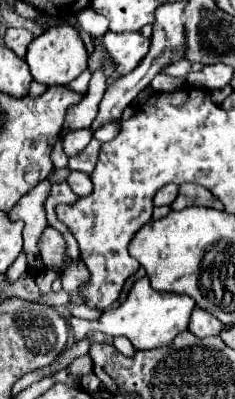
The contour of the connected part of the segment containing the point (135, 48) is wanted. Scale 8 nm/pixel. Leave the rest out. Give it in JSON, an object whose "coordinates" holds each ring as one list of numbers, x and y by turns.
{"coordinates":[[108,31,100,39,100,47,106,57,112,61,114,71,124,77,144,59,150,47,150,39,144,39,142,33,112,33]]}

